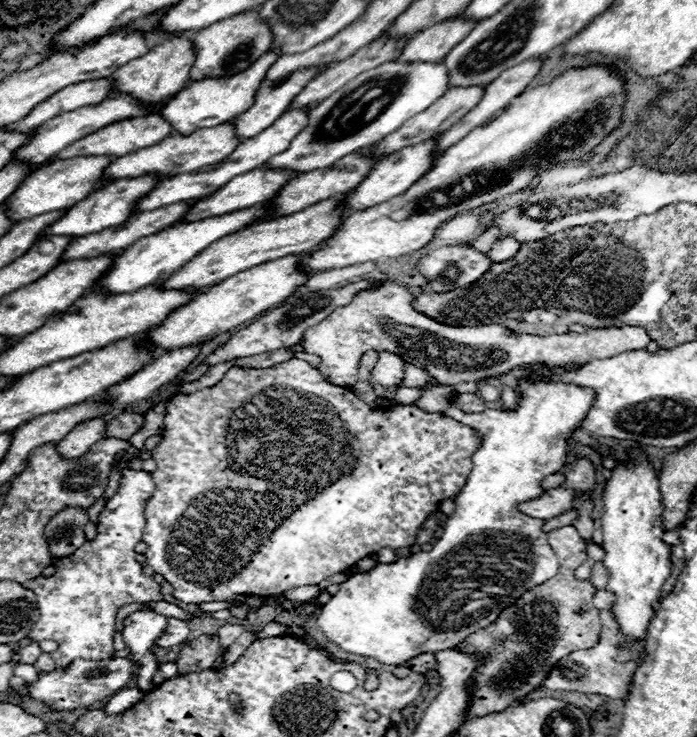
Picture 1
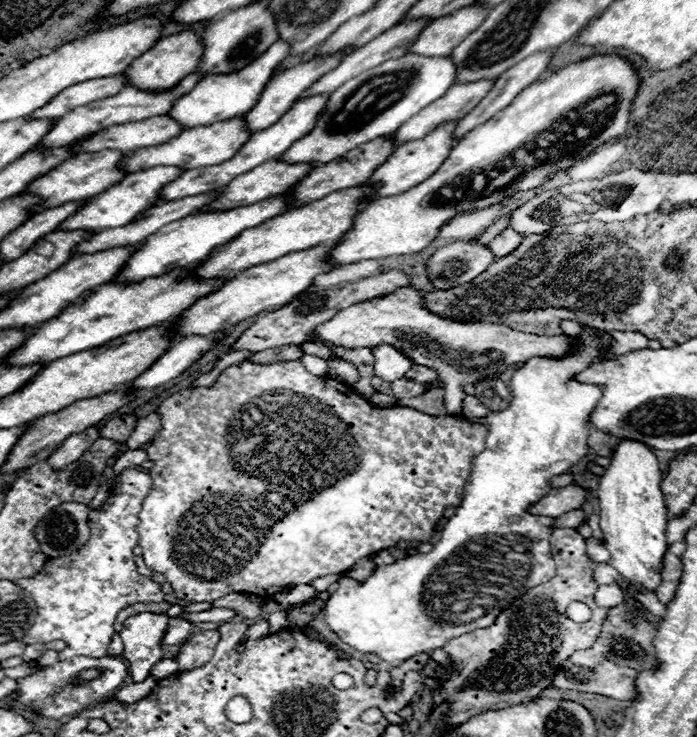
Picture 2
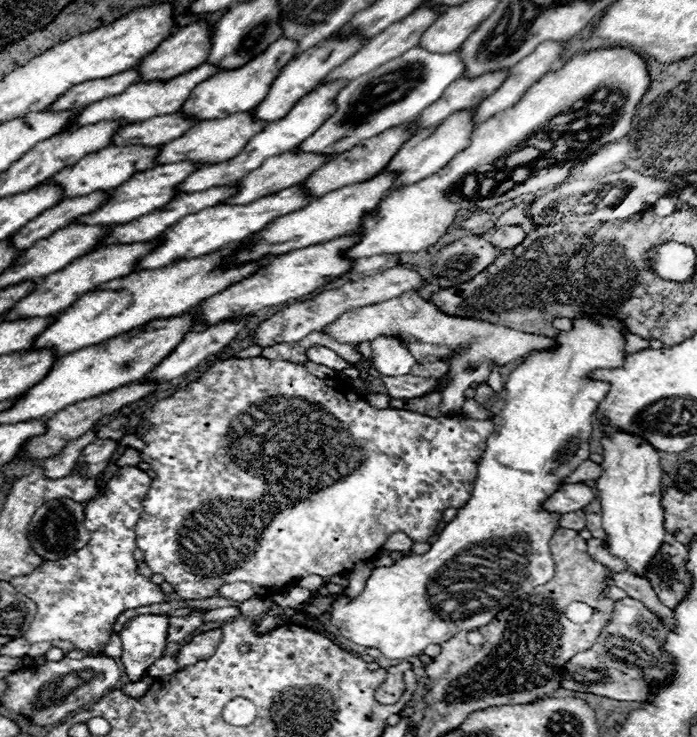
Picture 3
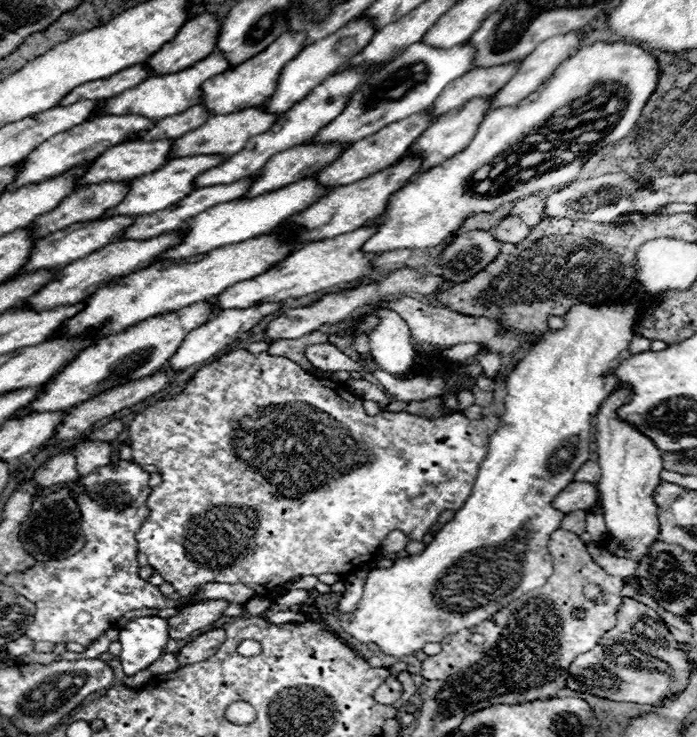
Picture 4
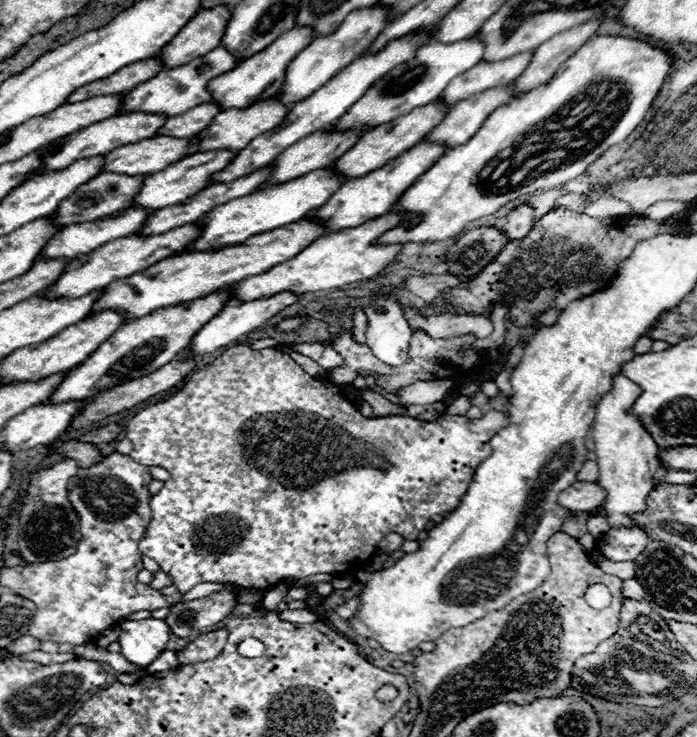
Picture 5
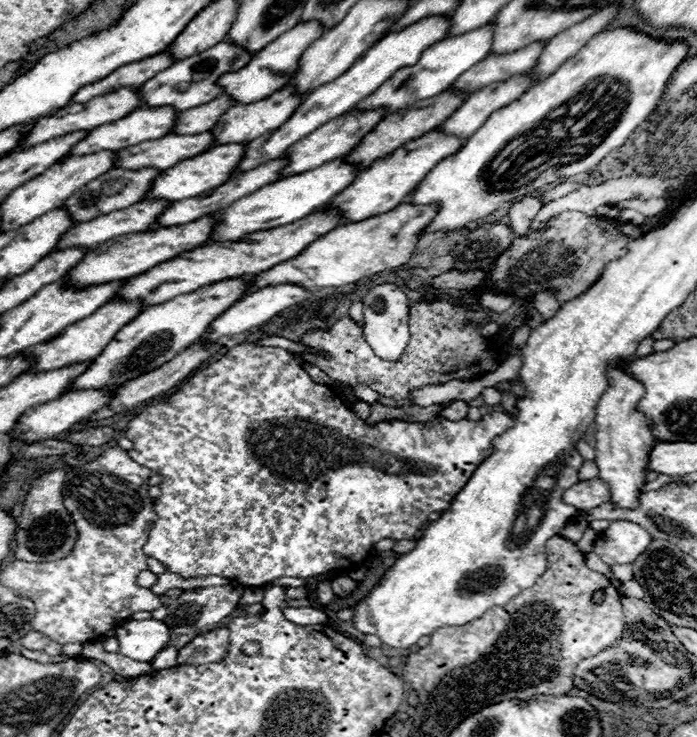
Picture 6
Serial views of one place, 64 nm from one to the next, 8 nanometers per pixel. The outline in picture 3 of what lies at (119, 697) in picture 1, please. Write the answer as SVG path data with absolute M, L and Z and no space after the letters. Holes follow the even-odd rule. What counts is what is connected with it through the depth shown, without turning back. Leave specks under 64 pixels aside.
M146 676L140 682L130 682L130 684L122 686L122 692L126 692L126 696L130 696L130 698L142 698L152 684L154 684L154 678Z

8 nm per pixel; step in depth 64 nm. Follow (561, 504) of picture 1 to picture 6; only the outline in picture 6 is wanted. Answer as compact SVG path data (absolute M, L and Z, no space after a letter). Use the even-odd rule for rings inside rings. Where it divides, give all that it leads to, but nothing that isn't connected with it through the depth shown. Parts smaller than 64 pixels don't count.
M594 478L588 482L578 482L572 488L568 488L562 494L562 502L574 506L580 512L586 512L604 502L610 502L610 490L600 478Z

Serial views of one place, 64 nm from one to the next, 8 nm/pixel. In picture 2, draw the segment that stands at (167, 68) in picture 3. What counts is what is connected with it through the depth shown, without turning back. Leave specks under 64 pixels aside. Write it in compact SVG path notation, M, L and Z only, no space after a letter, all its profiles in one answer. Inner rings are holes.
M184 30L180 34L168 36L160 40L154 48L150 48L146 54L136 58L126 70L124 78L128 86L134 86L136 90L150 90L150 92L164 92L174 88L184 76L192 74L200 62L202 56L202 42L198 36L194 36L190 30Z

